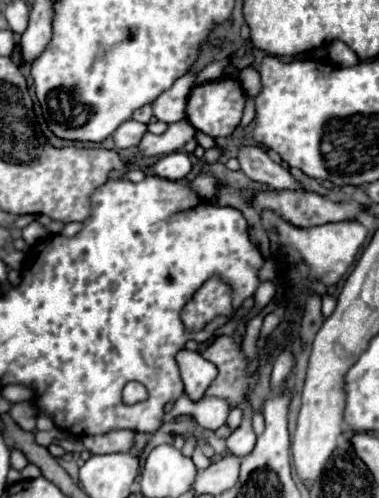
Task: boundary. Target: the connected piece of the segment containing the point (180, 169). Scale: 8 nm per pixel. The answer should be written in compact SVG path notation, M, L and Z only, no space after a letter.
M186 152L166 154L166 156L158 158L158 160L150 166L150 172L152 172L154 176L166 178L166 180L180 180L180 178L184 178L190 170L192 170L192 162L190 162L190 158L188 158Z

